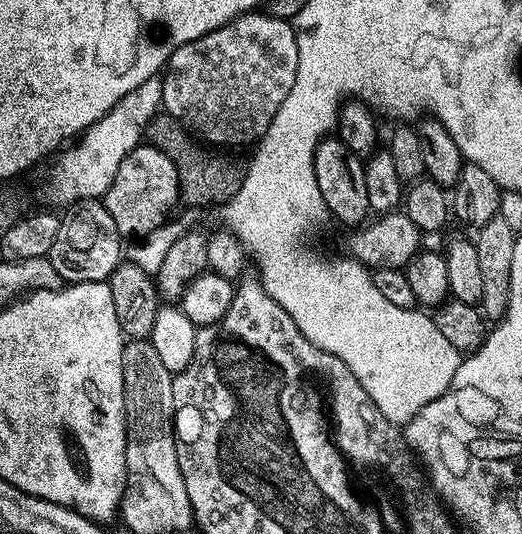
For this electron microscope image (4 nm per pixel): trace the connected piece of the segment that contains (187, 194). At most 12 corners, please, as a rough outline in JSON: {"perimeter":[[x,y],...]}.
{"perimeter":[[165,112],[144,134],[174,161],[185,205],[206,206],[234,166]]}

